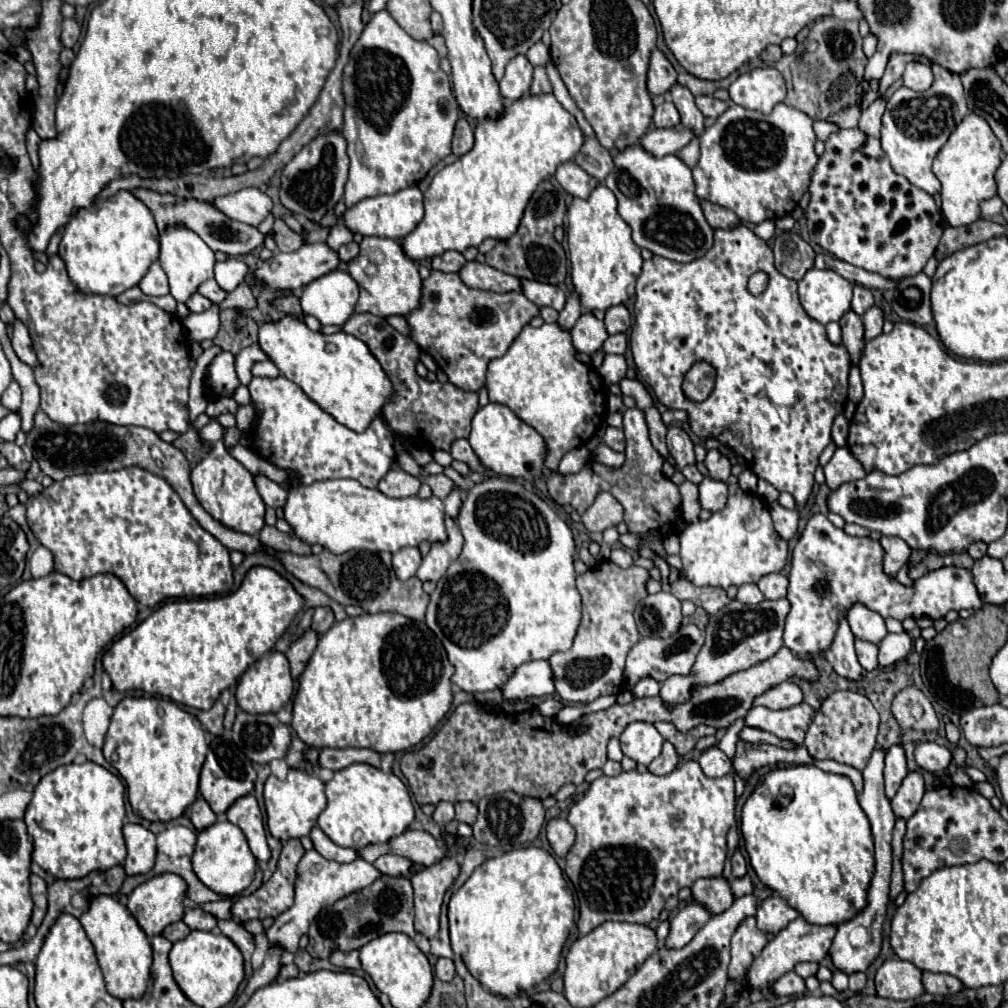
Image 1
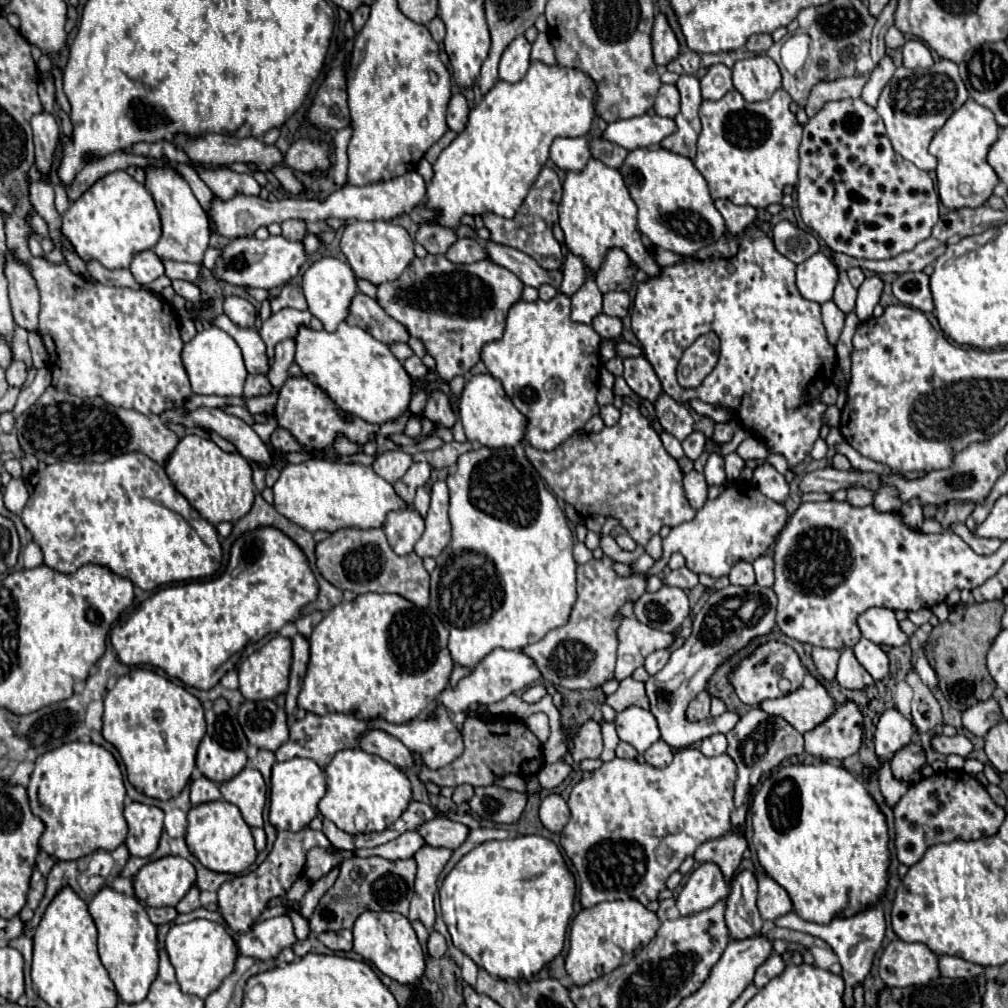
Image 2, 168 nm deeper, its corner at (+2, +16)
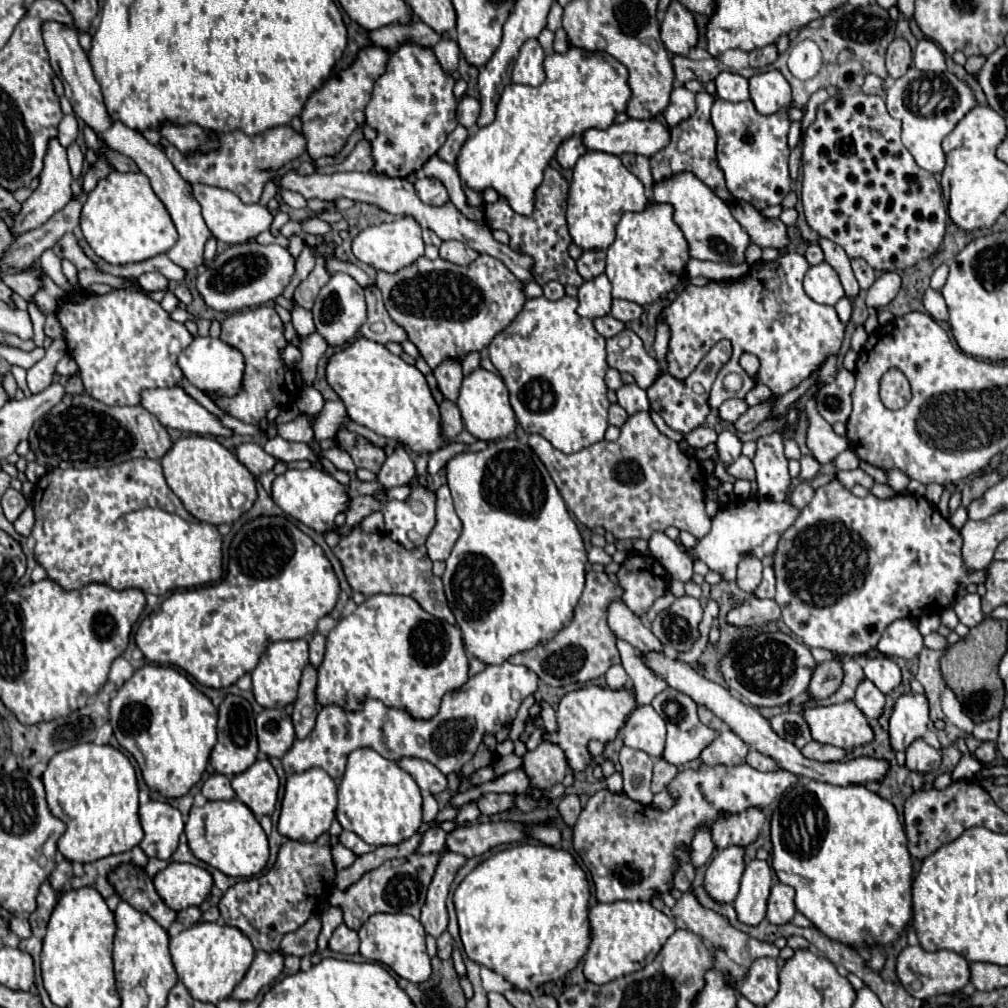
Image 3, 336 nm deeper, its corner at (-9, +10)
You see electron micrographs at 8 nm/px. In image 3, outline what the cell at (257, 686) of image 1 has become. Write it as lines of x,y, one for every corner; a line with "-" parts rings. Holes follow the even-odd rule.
292,640
292,642
274,642
262,654
258,666
252,672
252,692
260,706
264,708
284,708
296,700
298,684
302,676
302,668
308,664
308,642

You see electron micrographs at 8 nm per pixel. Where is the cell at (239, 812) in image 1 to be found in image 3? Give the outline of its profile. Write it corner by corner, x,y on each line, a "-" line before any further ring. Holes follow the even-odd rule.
258,760
246,772
234,776
232,788
254,816
272,816
278,798
278,776
268,760

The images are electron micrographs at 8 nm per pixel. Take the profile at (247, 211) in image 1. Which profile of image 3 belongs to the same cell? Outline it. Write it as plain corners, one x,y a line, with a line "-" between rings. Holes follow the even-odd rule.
278,126
258,136
246,136
244,132
236,130
228,134
218,134
218,140
220,140
220,150
210,154
184,156
174,146
166,146
164,152
168,160
174,164
174,168
180,172
180,176
190,184
206,184
230,190
246,204
258,202
264,184
272,180
286,162
290,162
292,158
300,156
306,150
304,136
294,132
290,126

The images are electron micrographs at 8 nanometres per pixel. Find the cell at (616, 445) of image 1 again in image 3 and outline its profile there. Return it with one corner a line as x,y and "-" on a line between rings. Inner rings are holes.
612,404
610,406
610,416
608,416
608,424
612,424
612,426
622,426
624,422
628,420
628,414
626,414
626,410
622,408
622,406
618,406
618,404

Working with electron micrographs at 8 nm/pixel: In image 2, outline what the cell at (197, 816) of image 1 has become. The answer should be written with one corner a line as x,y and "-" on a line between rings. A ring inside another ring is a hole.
201,776
199,780
191,782
191,804
199,806
205,802
213,802
213,800
221,800
221,792
219,792
219,784

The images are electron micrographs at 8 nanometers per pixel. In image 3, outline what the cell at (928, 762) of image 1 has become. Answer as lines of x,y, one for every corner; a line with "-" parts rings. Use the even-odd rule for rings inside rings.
982,742
982,744
972,752
972,756
974,756
978,762
982,762
982,764
990,764
990,762
996,758
996,746
994,746
994,742

